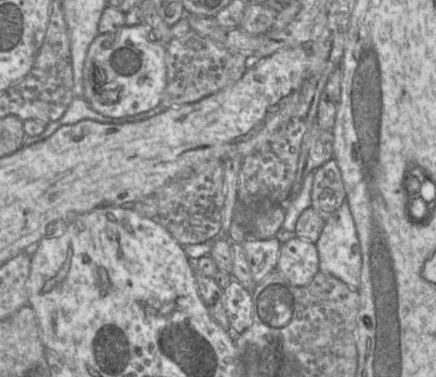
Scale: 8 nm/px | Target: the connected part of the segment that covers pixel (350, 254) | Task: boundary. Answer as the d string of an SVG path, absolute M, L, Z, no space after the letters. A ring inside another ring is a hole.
M346 199L331 218L325 221L321 234L316 242L319 255L319 271L332 275L349 287L358 290L362 267L360 243Z

